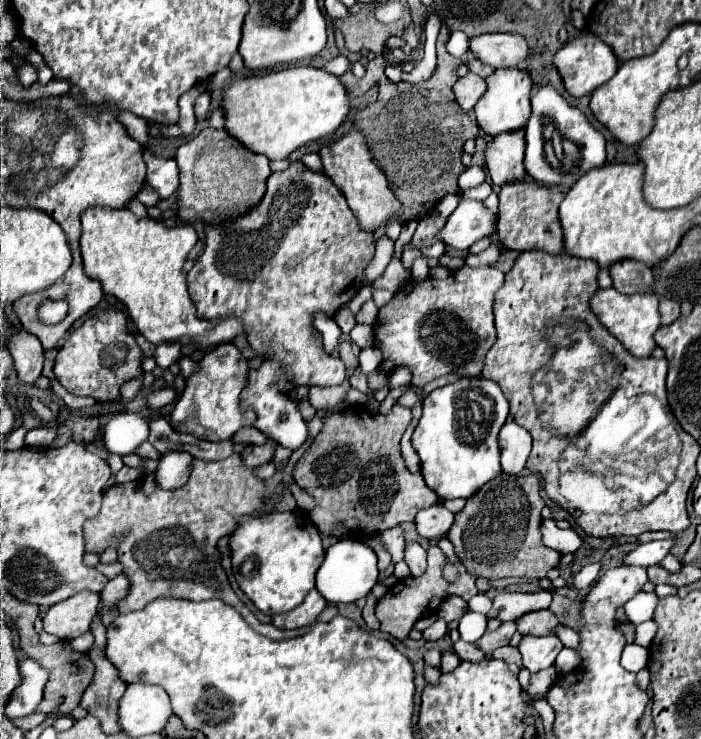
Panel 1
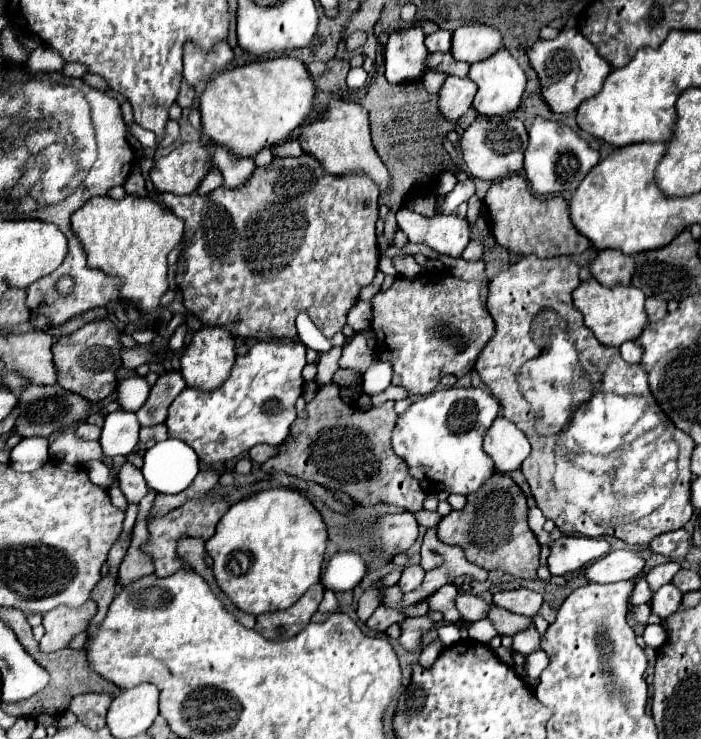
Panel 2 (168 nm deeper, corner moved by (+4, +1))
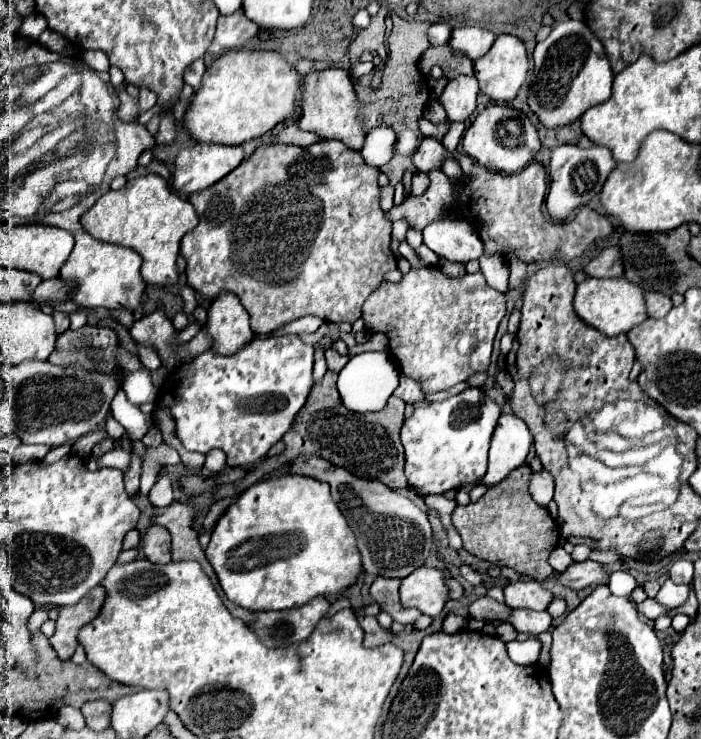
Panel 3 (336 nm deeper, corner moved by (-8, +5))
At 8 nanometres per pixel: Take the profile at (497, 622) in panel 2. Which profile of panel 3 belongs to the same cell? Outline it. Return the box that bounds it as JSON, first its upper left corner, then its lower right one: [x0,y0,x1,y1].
[470,596,512,622]

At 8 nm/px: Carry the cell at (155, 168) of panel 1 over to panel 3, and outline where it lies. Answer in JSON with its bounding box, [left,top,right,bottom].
[172,142,244,194]

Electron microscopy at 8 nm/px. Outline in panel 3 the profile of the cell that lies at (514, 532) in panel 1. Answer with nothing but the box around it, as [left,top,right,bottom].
[452,464,560,582]

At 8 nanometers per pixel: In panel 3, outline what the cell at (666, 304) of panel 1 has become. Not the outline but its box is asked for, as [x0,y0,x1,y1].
[646,292,672,318]

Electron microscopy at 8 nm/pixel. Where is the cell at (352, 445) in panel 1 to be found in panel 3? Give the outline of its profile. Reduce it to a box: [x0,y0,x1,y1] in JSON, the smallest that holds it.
[262,370,410,490]

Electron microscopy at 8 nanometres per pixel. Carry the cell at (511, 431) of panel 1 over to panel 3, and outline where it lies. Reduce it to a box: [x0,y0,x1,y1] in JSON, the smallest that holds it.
[482,414,534,486]

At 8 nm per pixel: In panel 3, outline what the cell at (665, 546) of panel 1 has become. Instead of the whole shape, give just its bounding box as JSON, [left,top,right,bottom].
[560,560,608,590]

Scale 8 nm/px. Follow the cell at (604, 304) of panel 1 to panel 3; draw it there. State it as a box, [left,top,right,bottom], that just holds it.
[574,278,648,336]

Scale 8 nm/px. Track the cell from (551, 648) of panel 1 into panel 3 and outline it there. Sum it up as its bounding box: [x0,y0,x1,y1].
[510,610,552,634]

